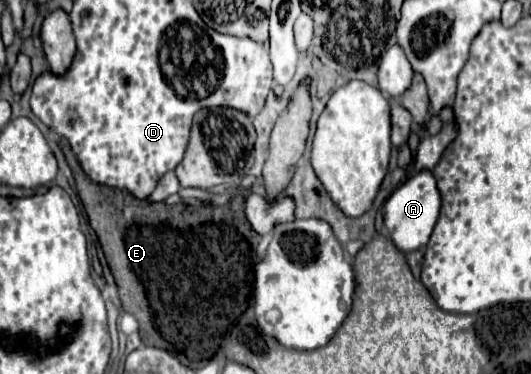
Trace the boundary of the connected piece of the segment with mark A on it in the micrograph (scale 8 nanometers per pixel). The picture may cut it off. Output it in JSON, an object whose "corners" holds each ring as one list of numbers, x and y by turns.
{"corners":[[420,171,414,177,408,177,384,205,384,223,386,223,386,229,390,229,392,241,396,243,396,247,400,247,400,251,404,253,426,247,432,235,432,229,438,221,440,207,442,207,442,195,436,187,436,179,432,171]]}

